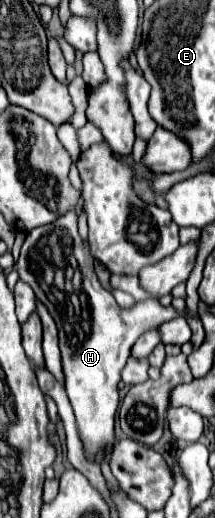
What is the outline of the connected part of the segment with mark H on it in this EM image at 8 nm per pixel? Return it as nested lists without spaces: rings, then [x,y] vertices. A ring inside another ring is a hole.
[[[68,212],[68,216],[62,216],[62,220],[56,220],[48,226],[40,226],[40,228],[34,228],[28,232],[26,242],[22,246],[22,254],[18,258],[18,272],[20,272],[20,280],[30,284],[36,298],[48,306],[48,312],[52,314],[52,318],[58,326],[62,368],[64,368],[64,386],[66,386],[70,404],[76,414],[76,426],[78,426],[78,434],[80,434],[80,440],[84,446],[84,454],[90,462],[100,462],[102,454],[112,450],[112,446],[116,444],[114,422],[116,422],[116,410],[120,406],[118,384],[122,380],[122,370],[128,362],[132,344],[146,330],[156,328],[156,324],[162,324],[164,320],[176,318],[180,312],[176,312],[172,306],[168,306],[168,308],[160,306],[158,300],[136,302],[134,308],[122,310],[116,304],[114,296],[100,286],[100,282],[94,274],[94,258],[90,254],[90,248],[78,236],[76,212]]]

